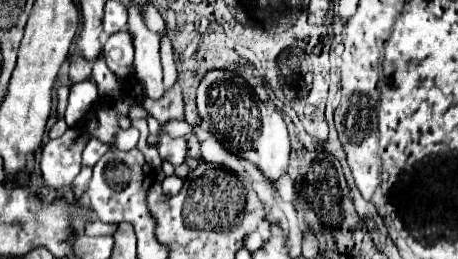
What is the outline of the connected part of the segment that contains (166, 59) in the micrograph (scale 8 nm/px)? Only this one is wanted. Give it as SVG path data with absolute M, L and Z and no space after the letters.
M164 35L162 37L162 67L164 67L164 87L172 89L176 85L176 65L172 59L172 45L170 45L170 37Z

